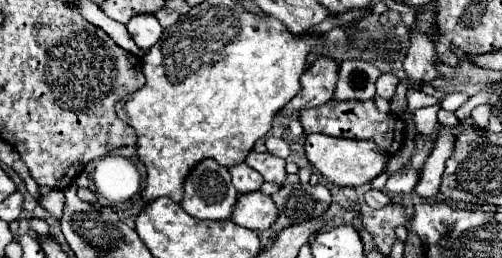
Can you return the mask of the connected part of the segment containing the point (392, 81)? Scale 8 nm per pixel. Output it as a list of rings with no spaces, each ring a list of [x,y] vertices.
[[[382,74],[376,82],[376,94],[382,96],[384,100],[392,100],[396,86],[398,86],[398,78],[394,74]]]

